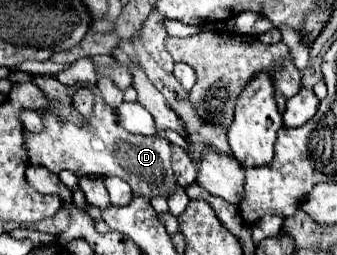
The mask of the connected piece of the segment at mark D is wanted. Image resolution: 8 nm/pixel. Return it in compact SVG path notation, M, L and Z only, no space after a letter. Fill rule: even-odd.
M38 77L36 85L48 95L48 99L52 99L52 111L42 117L44 133L34 135L26 131L24 135L32 165L42 165L54 175L58 175L60 171L72 171L78 177L120 177L132 187L134 197L142 197L148 201L154 197L168 199L176 191L176 177L170 163L172 147L168 139L158 135L132 135L124 131L124 127L118 125L116 111L100 99L100 91L96 85L76 83L72 87L66 87L52 77ZM78 87L90 87L96 97L92 119L84 119L70 107L70 95Z

